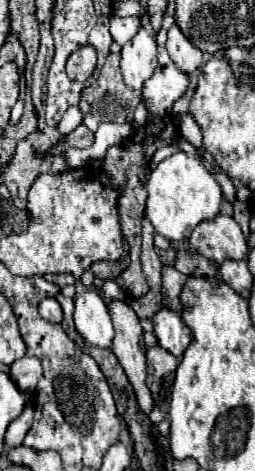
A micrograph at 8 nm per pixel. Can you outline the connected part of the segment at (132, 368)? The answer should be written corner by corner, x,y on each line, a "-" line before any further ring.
114,300
110,304
110,316
114,322
114,340
112,352
116,354
118,362
122,364
130,384
136,390
136,398
140,408
150,414
154,400
148,388
148,370
146,370
146,346
142,340
142,326
134,310
122,302

